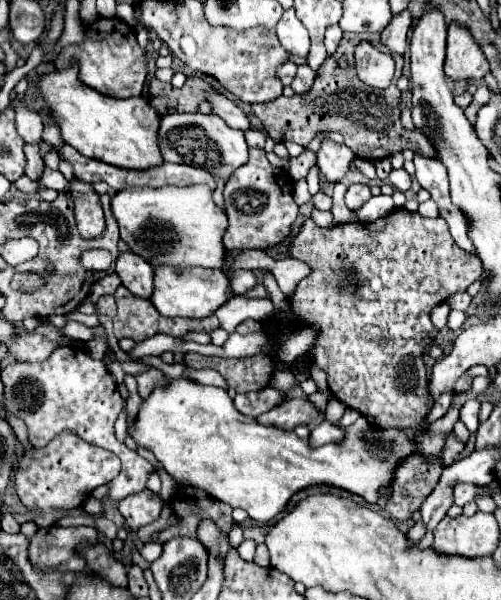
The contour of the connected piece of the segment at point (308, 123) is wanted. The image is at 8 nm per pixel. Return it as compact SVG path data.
M344 34L340 48L338 48L338 56L346 54L348 60L348 74L346 70L338 70L336 72L336 62L328 60L320 66L318 76L314 80L314 88L304 94L304 96L292 96L292 98L276 98L272 102L266 104L252 104L252 112L260 118L260 122L264 124L266 132L270 138L274 138L276 142L284 142L284 140L294 140L300 146L306 146L318 132L340 132L344 136L344 144L358 154L358 158L364 160L382 160L388 158L396 152L402 152L404 148L410 148L412 152L426 152L426 156L434 156L434 146L430 144L430 140L426 140L426 136L422 136L420 132L404 132L404 126L400 122L400 90L396 88L396 80L402 76L402 66L404 66L404 58L398 56L396 62L396 76L390 84L390 88L386 90L374 90L370 86L366 86L356 74L354 74L354 48L358 46L358 42L366 40L366 42L378 42L380 34L366 34L366 36L358 36L358 34Z

